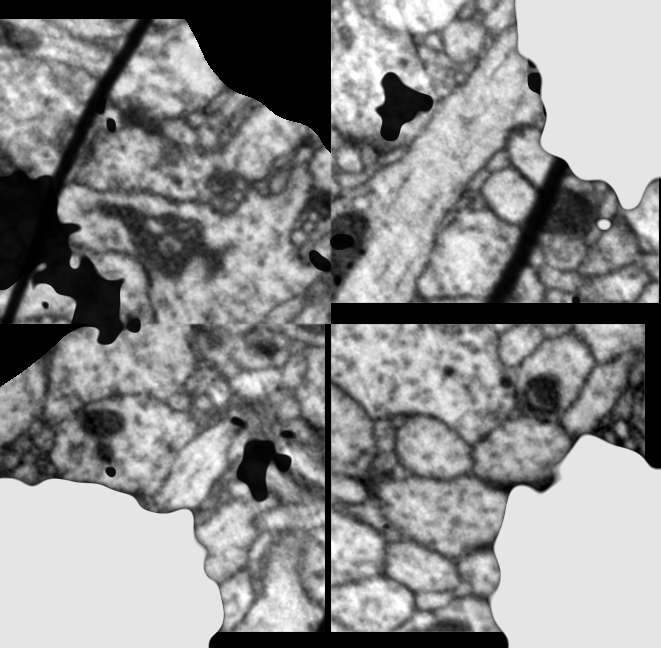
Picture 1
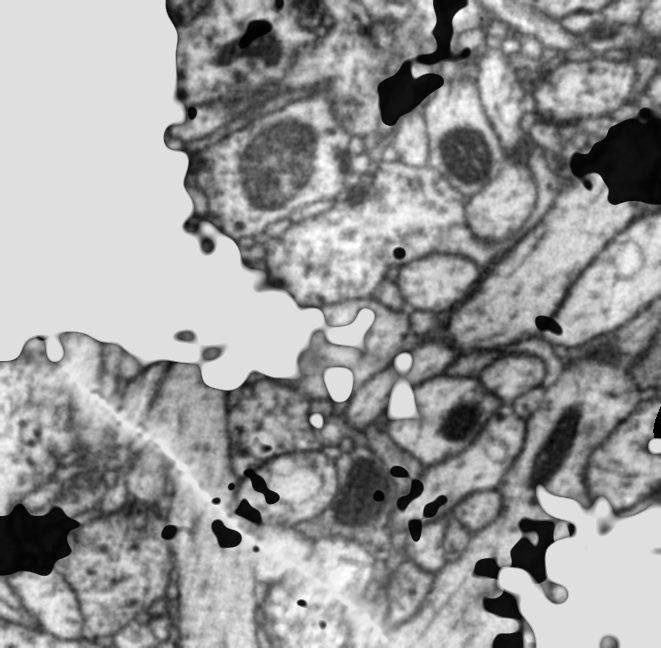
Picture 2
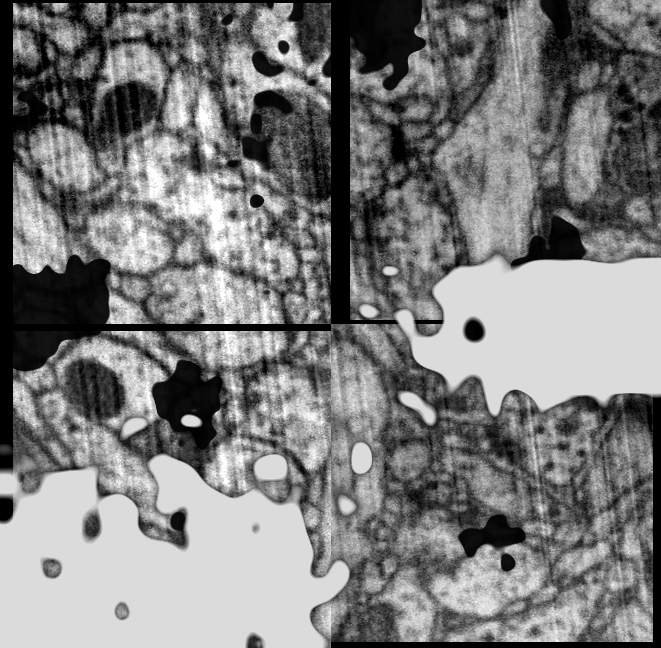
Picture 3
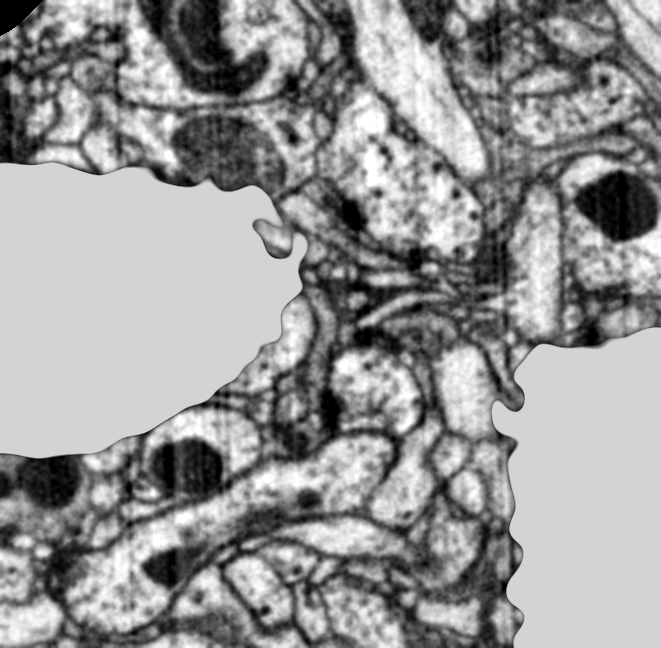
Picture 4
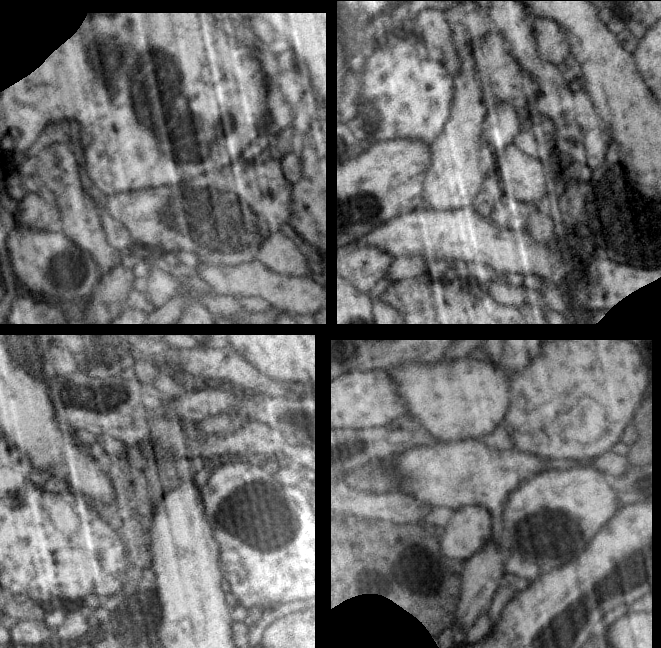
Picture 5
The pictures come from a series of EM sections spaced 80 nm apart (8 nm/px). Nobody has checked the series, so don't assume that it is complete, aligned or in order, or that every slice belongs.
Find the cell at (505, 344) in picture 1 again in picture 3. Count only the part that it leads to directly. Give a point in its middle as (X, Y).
(176, 115)

